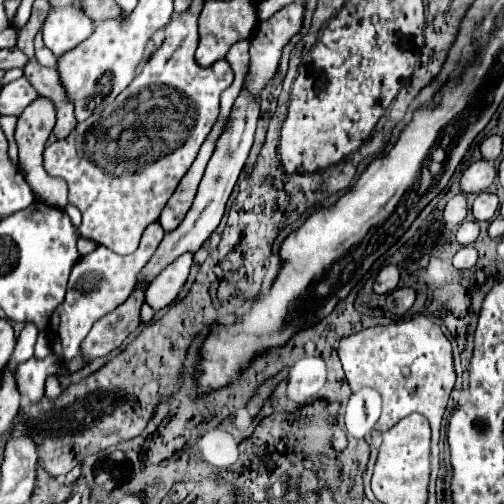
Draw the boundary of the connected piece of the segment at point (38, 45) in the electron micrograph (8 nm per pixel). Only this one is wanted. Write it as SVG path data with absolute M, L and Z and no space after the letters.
M42 31L37 32L35 36L35 56L39 60L39 64L43 66L57 66L57 58L53 56L53 52L49 52L49 48L45 48L43 44Z

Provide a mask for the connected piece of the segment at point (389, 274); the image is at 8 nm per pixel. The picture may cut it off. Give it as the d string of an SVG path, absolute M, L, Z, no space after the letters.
M385 266L379 274L377 274L377 278L375 278L375 286L373 286L373 290L377 292L377 294L389 294L389 292L393 292L395 288L397 288L397 282L399 282L399 270L397 270L397 266Z

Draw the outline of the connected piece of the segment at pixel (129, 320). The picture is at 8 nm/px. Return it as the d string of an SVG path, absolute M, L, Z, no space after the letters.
M141 282L135 284L131 296L91 328L91 332L83 342L83 352L89 358L97 358L113 352L141 324L141 306L145 302L143 288L145 286L141 286Z

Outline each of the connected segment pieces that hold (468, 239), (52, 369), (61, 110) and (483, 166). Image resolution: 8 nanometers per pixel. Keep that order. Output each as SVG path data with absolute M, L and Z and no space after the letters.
M463 222L459 226L455 238L461 246L467 246L467 244L473 244L477 240L477 236L479 236L479 224L477 222Z
M49 354L45 360L31 358L23 364L19 364L17 384L19 384L21 396L27 396L29 402L37 404L45 396L47 376L55 374L57 368L59 368L59 360L57 360L57 366L55 366L55 356L53 354Z
M63 102L61 106L57 106L57 124L53 128L53 134L57 140L65 140L77 126L77 118L75 118L75 110L71 102Z
M479 160L479 162L469 164L463 170L459 186L461 186L463 194L479 194L479 192L483 192L483 190L487 190L491 186L493 178L495 178L493 162Z

